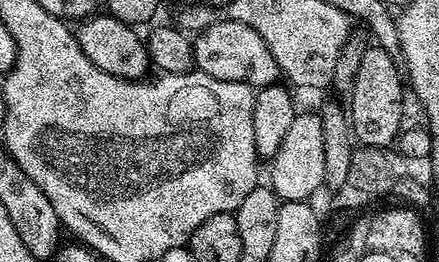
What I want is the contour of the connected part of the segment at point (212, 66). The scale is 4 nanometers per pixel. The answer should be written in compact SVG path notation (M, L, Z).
M227 16L221 18L221 22L220 19L213 20L205 30L195 35L192 44L195 69L206 76L214 76L214 80L245 82L253 88L277 85L282 75L262 36L258 36L258 32L250 28L250 24L242 24Z

